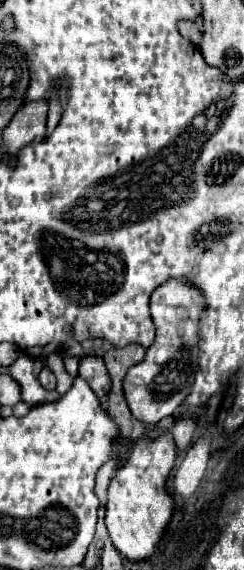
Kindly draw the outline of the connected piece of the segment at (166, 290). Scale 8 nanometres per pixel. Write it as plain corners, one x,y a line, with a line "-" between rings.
169,280
151,294
151,316
157,328
153,346
147,350
143,362
129,368
123,380
123,392
127,406
135,420
145,426
155,426
159,420
171,416
179,404
187,398
197,374
199,346
197,326
203,314
203,296
199,290
183,284
181,280

